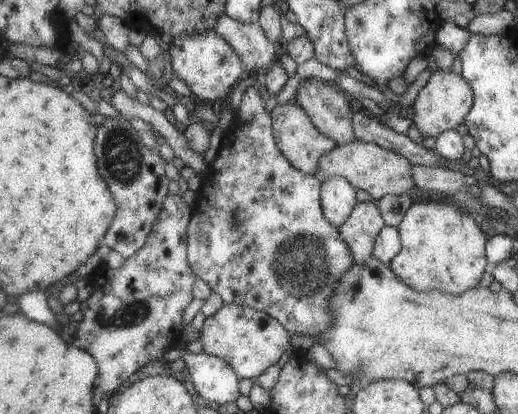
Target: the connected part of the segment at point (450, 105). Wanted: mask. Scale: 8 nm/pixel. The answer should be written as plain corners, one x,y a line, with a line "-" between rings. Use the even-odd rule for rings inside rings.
450,69
448,71
435,70
411,105
412,124
422,136
436,138
462,123
467,113
471,111
473,103
474,94
471,92
471,86
460,74
454,74

